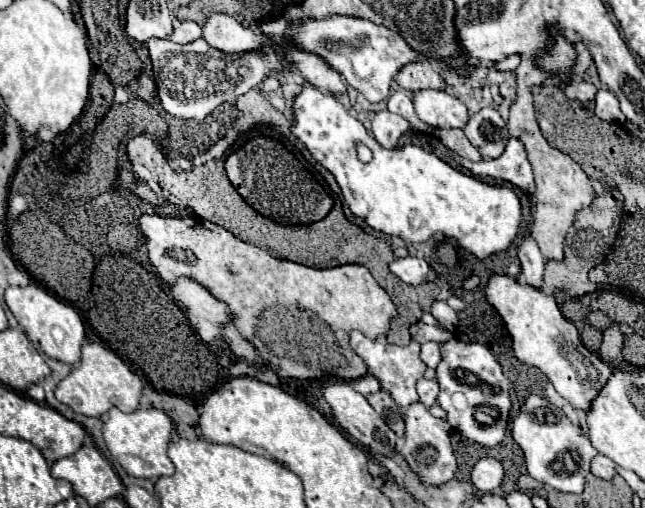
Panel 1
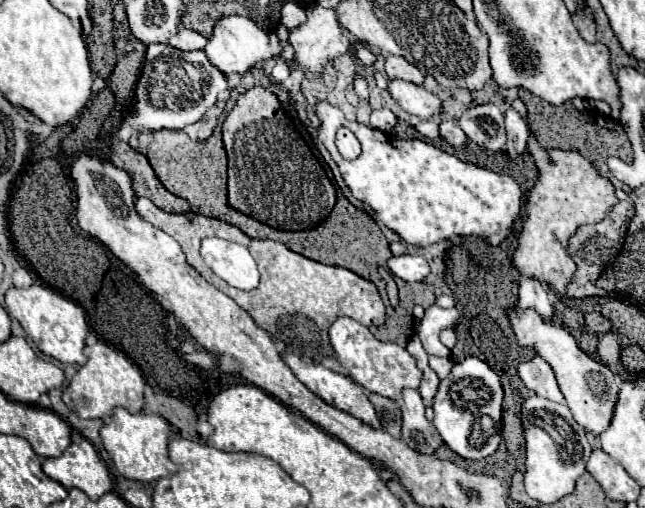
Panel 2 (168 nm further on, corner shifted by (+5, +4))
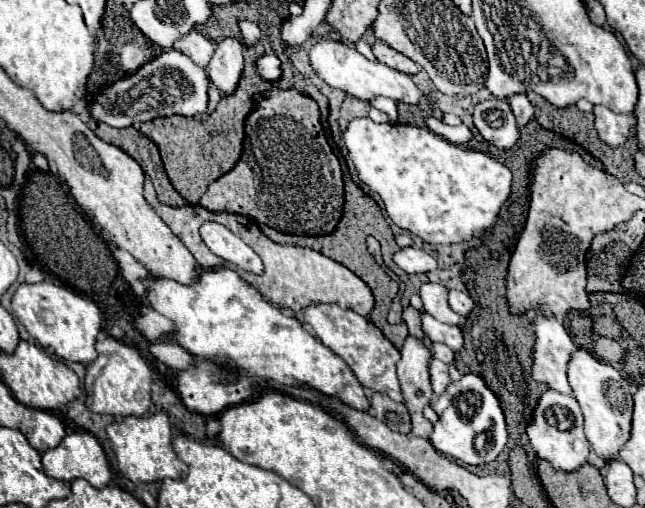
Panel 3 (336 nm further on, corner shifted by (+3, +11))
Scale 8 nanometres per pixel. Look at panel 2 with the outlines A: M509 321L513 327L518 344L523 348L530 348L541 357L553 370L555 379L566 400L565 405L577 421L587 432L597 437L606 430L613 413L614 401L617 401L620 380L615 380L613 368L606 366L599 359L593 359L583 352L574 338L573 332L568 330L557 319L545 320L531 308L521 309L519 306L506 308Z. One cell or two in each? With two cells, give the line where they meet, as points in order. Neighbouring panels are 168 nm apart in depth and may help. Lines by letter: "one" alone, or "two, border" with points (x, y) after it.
A: one

